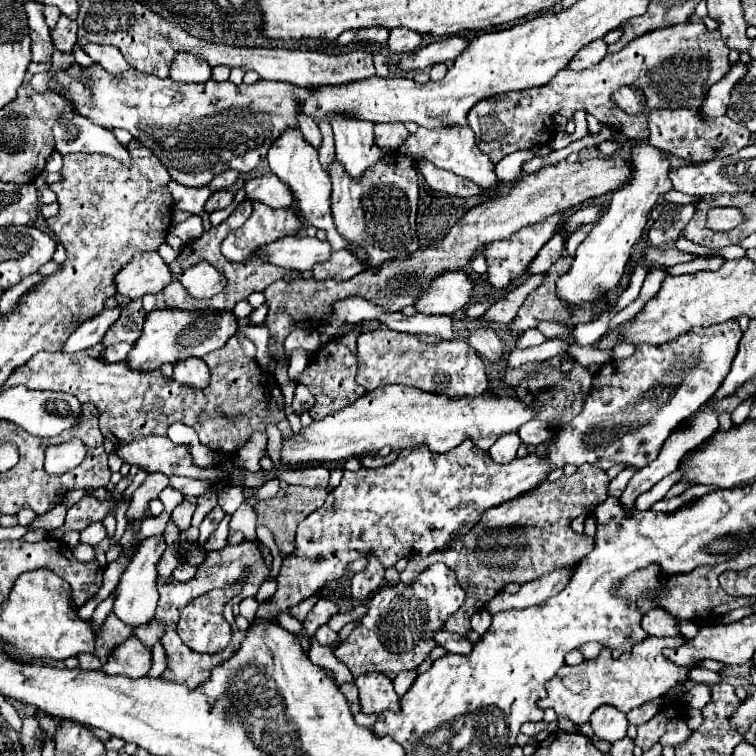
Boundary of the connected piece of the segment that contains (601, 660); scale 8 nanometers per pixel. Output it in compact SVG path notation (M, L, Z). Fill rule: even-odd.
M646 637L630 653L622 653L622 657L612 657L608 649L602 649L602 653L594 659L588 659L580 665L570 666L565 664L550 681L550 707L568 719L572 719L576 725L586 723L590 715L600 707L600 705L614 705L616 709L628 713L630 709L648 703L652 699L658 699L666 695L670 689L676 685L682 685L688 681L690 669L692 667L678 667L670 659L664 657L666 647L680 647L686 641L686 637ZM566 676L578 677L582 691L572 693L567 689L562 679Z

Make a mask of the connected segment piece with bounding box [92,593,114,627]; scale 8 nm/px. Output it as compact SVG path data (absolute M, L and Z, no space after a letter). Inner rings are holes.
M114 593L108 595L108 599L104 599L104 601L96 607L96 611L94 611L94 615L92 615L92 621L94 621L98 627L100 627L102 621L110 615L110 611L112 611L112 603L114 603Z

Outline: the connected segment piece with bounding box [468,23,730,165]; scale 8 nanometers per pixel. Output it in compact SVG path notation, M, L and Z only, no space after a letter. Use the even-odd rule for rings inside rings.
M674 25L672 29L660 29L630 41L622 51L608 53L598 65L582 71L562 69L556 73L548 85L528 91L512 93L512 99L506 97L488 97L476 103L468 113L468 127L476 135L478 149L494 161L494 165L506 155L520 149L534 149L546 145L552 129L552 115L562 113L566 119L572 119L576 109L584 109L594 115L600 123L618 129L632 143L646 141L646 115L626 115L616 101L612 99L614 91L620 87L640 89L646 97L648 109L676 109L688 107L698 109L706 99L710 85L718 83L730 69L728 49L718 31L700 33L694 25Z

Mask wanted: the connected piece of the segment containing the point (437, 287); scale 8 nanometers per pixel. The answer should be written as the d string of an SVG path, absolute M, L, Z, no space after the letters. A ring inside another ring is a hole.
M450 271L436 277L428 289L422 289L414 307L426 315L454 315L470 301L470 293L472 281L468 275L462 271Z

